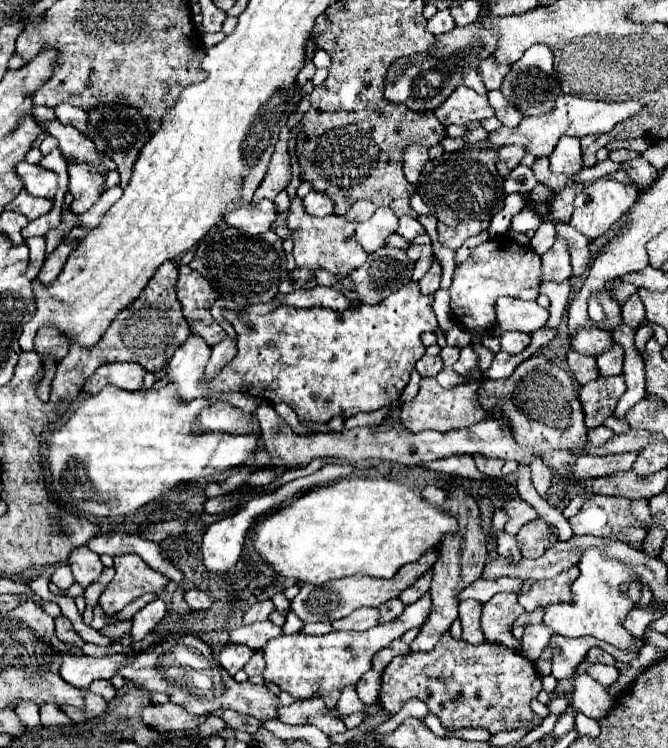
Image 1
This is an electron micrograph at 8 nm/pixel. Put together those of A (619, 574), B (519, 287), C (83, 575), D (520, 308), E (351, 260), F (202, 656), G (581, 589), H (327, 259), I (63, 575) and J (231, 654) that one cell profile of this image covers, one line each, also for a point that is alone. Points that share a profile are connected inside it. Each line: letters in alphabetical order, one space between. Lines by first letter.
A G
B
C
D
E H
F
I
J

